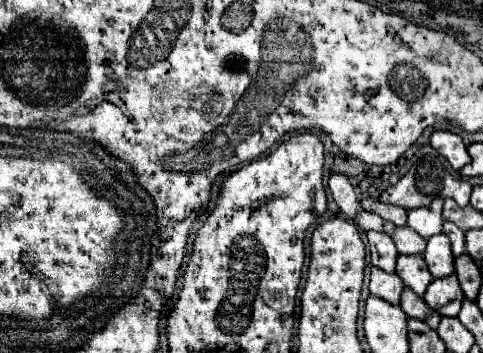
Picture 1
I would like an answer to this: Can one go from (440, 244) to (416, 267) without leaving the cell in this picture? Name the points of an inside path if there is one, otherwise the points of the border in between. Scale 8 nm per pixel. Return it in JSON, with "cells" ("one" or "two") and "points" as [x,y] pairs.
{"cells":"two","points":[[423,255],[428,270],[430,271],[430,274],[432,274],[433,279]]}

